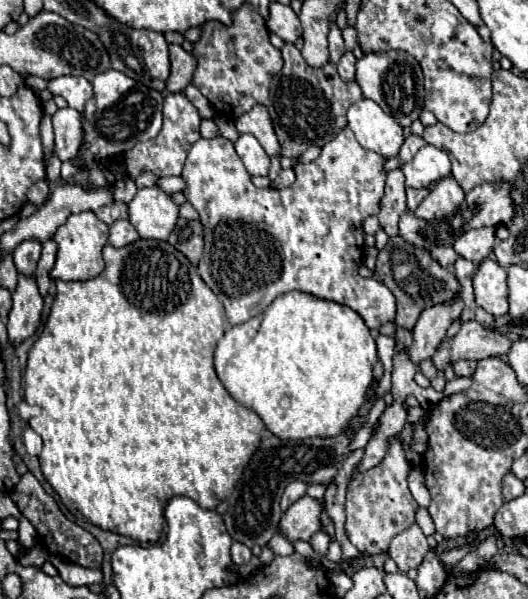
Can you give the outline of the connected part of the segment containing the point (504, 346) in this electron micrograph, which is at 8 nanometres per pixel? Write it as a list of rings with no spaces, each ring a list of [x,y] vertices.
[[[469,320],[461,326],[459,334],[451,342],[443,342],[431,358],[437,370],[443,370],[449,362],[459,358],[483,360],[489,356],[505,356],[511,348],[511,338],[483,328],[479,322]]]

